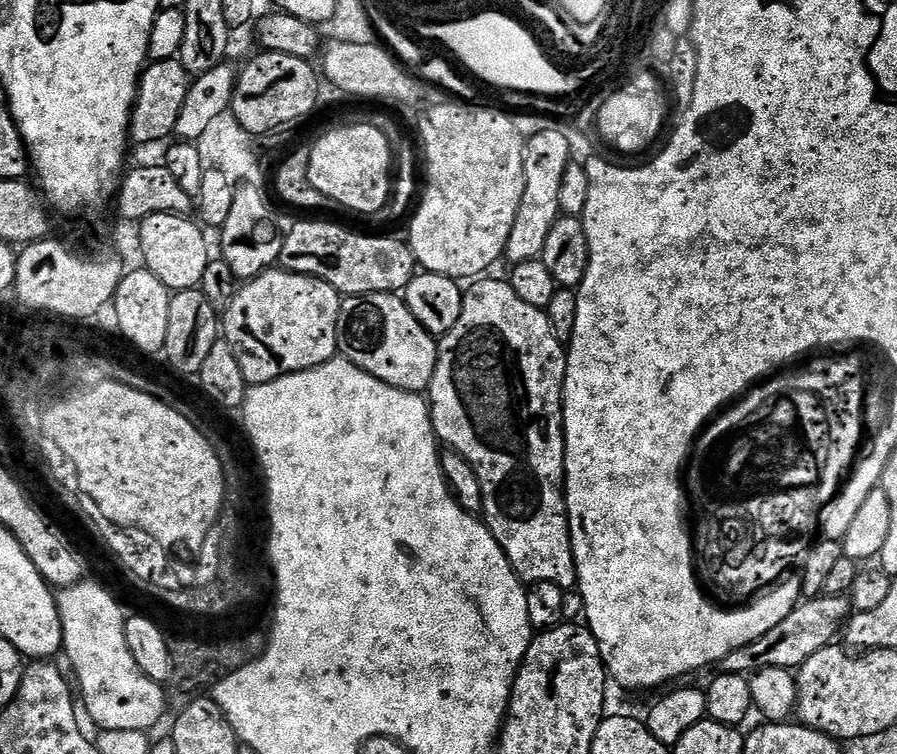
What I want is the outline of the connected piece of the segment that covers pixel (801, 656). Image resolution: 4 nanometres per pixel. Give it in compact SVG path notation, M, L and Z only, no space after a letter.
M819 595L801 599L774 630L766 630L762 638L750 642L746 646L738 646L738 650L730 650L726 658L721 660L720 672L729 672L739 676L751 674L763 668L786 668L798 670L806 662L806 658L818 654L818 650L829 647L835 636L841 635L842 629L848 623L850 615L850 600L848 596Z

